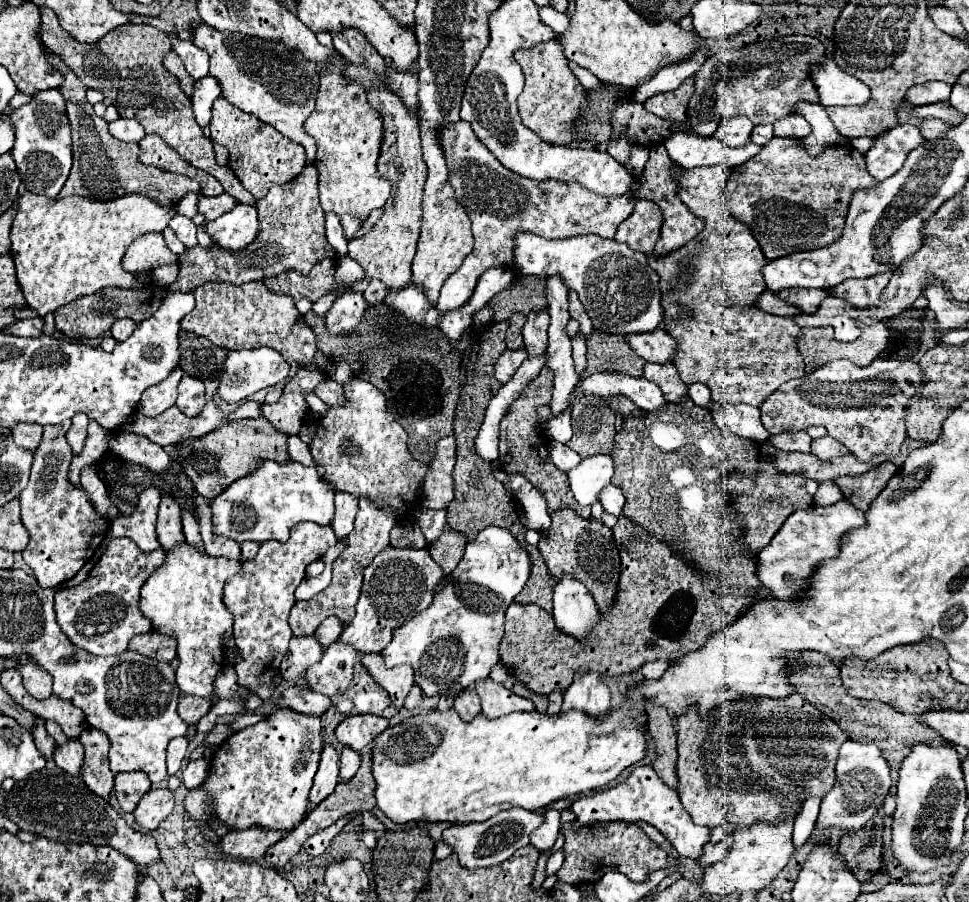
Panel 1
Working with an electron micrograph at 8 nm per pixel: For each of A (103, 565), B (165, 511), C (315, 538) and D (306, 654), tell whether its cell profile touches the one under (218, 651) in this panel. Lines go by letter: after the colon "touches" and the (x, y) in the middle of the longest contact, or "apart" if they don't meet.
A: touches (142, 586)
B: touches (175, 545)
C: touches (224, 600)
D: apart

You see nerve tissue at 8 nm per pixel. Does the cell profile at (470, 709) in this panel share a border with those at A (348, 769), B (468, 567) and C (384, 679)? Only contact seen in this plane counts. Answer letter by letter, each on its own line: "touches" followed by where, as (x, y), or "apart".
A: apart
B: touches (463, 691)
C: apart

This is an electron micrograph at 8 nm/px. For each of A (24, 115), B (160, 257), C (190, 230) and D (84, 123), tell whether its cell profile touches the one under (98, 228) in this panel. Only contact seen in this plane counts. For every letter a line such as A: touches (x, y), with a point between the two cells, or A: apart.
A: touches (39, 193)
B: touches (128, 247)
C: touches (170, 218)
D: touches (118, 197)

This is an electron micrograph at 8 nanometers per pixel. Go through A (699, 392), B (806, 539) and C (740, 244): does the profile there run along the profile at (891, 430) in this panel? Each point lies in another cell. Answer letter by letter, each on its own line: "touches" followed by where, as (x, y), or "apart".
A: apart
B: apart
C: touches (780, 386)

